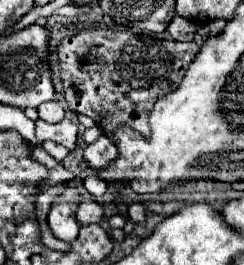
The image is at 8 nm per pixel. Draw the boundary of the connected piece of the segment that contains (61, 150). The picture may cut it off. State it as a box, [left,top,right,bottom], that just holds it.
[43,142,69,162]

